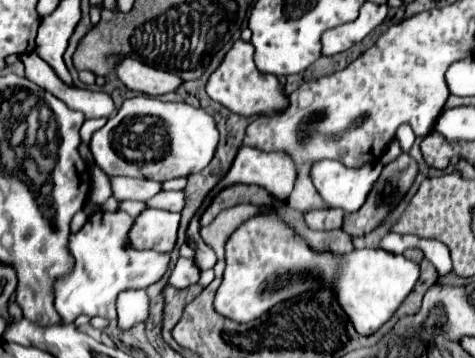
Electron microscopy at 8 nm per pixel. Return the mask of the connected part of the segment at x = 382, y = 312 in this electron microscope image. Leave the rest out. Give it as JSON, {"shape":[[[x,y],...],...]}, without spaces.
{"shape":[[[252,217],[242,223],[228,239],[228,261],[224,279],[216,291],[214,309],[232,321],[250,323],[260,319],[276,303],[308,291],[308,279],[316,279],[336,289],[340,295],[340,305],[360,335],[374,335],[394,317],[420,277],[420,267],[400,255],[410,247],[422,249],[425,258],[435,266],[440,277],[452,273],[450,251],[438,240],[388,233],[380,241],[380,249],[354,249],[348,255],[332,255],[308,249],[308,245],[276,217]]]}

